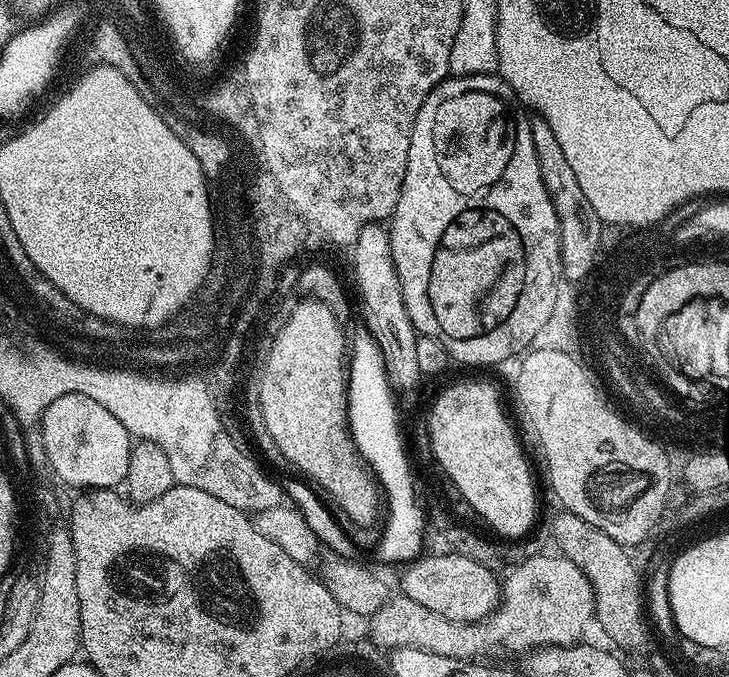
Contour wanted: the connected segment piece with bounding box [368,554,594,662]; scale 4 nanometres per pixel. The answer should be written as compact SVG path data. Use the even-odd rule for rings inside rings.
M559 554L532 556L520 563L501 583L500 601L495 611L478 623L450 622L448 618L426 609L403 594L393 595L384 602L368 622L368 634L380 648L422 649L455 660L482 660L502 654L523 654L548 646L570 646L577 643L586 624L594 616L593 588L586 575L568 558Z

